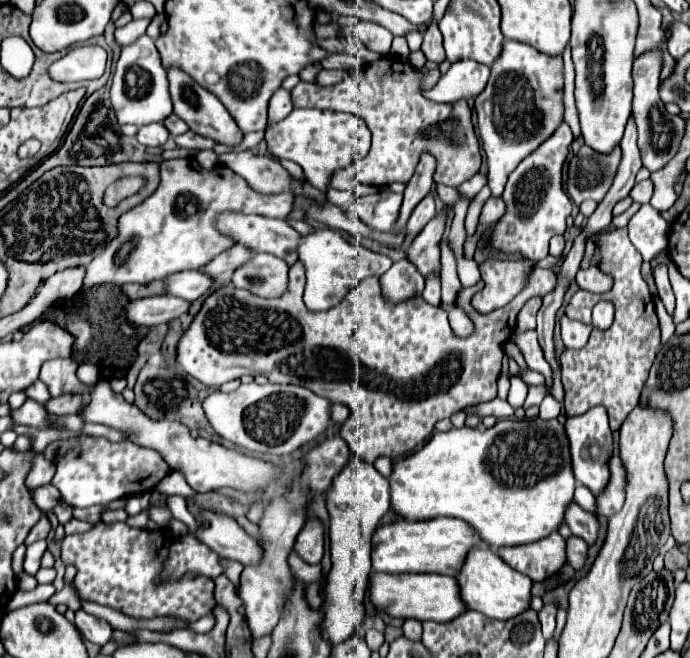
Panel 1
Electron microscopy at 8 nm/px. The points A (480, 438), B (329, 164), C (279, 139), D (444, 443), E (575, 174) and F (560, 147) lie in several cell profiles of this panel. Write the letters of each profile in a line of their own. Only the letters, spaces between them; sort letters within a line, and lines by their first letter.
A D
B C
E
F

